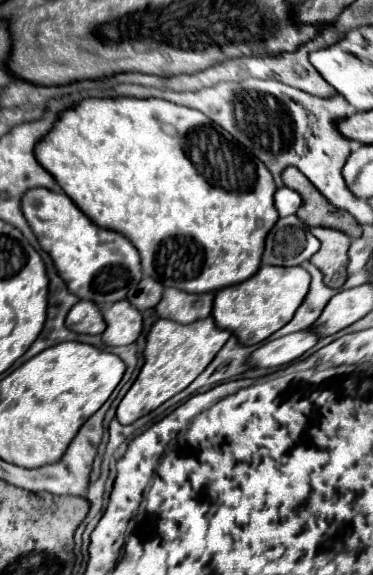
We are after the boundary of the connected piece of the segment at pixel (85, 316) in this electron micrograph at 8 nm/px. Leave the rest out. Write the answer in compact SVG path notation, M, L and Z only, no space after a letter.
M80 300L70 308L66 316L66 326L68 330L78 334L102 334L106 322L96 304L92 304L90 300Z

